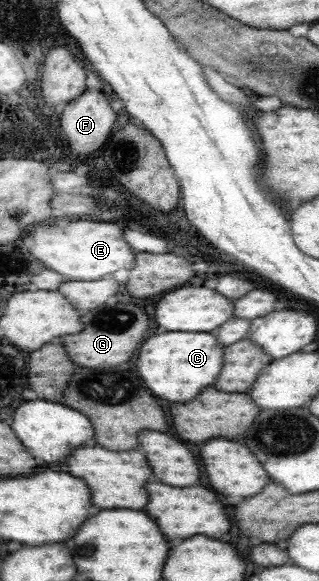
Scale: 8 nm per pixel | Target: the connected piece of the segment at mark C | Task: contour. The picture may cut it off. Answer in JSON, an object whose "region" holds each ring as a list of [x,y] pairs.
{"region":[[[167,331],[153,335],[137,355],[137,371],[153,395],[173,403],[185,403],[215,383],[223,367],[224,346],[212,332]]]}

